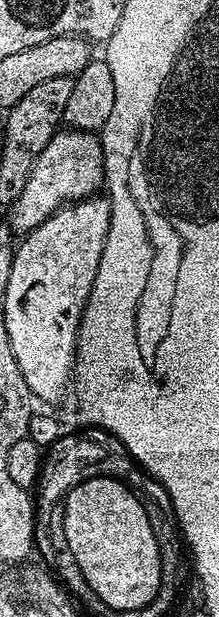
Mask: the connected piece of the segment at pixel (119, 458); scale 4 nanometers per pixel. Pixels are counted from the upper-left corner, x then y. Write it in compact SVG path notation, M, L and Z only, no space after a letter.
M61 433L58 441L54 441L43 452L40 461L40 476L37 477L34 488L35 530L40 533L49 531L54 507L63 502L65 496L70 493L70 489L74 489L82 481L105 474L115 476L115 478L127 483L135 492L140 489L152 491L156 503L164 503L164 507L168 507L168 515L172 517L172 531L179 536L180 526L178 525L178 517L174 513L174 501L170 501L170 493L166 493L162 484L155 477L149 475L143 467L139 466L125 447L118 446L115 439L105 438L100 433L80 434L84 435Z

